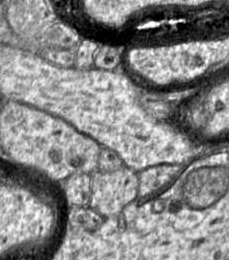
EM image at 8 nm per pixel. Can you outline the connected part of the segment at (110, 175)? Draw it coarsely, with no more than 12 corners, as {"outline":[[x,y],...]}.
{"outline":[[125,165],[91,174],[88,207],[104,218],[138,194],[138,173]]}

